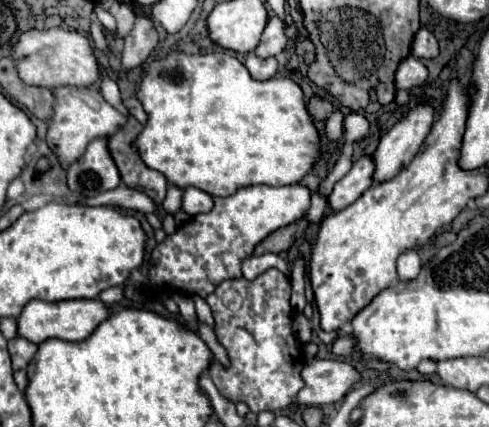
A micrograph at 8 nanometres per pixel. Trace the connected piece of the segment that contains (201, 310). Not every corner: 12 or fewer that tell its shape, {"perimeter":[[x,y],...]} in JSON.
{"perimeter":[[192,296],[198,319],[214,326],[214,318],[205,299]]}

